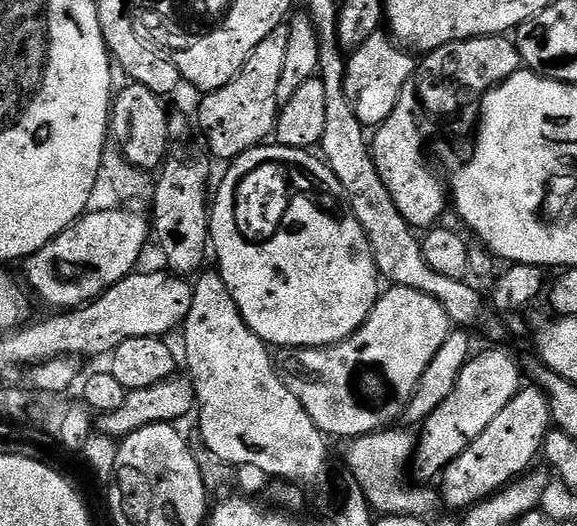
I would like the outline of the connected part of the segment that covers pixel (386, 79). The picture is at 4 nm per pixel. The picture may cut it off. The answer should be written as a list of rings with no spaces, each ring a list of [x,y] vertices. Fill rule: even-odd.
[[[378,31],[367,38],[362,46],[347,57],[348,75],[344,78],[344,89],[354,106],[354,114],[366,126],[379,126],[394,114],[400,103],[404,87],[415,77],[418,60],[411,51],[405,50],[391,35]]]

